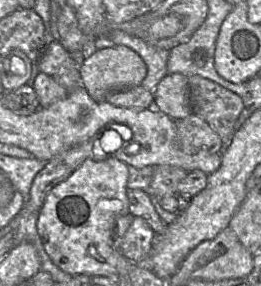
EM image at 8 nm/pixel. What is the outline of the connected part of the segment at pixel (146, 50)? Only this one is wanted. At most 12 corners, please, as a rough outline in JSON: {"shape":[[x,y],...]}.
{"shape":[[120,29],[106,37],[142,58],[141,86],[153,93],[168,74],[169,51]]}

